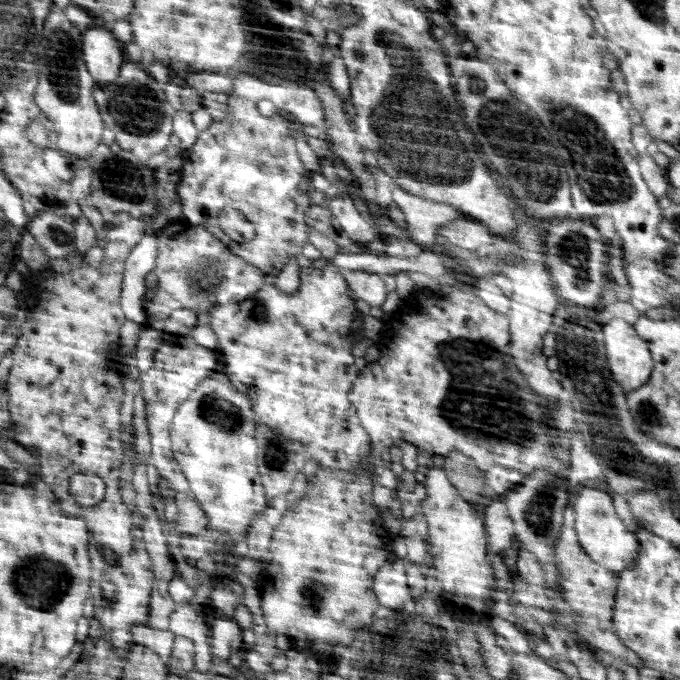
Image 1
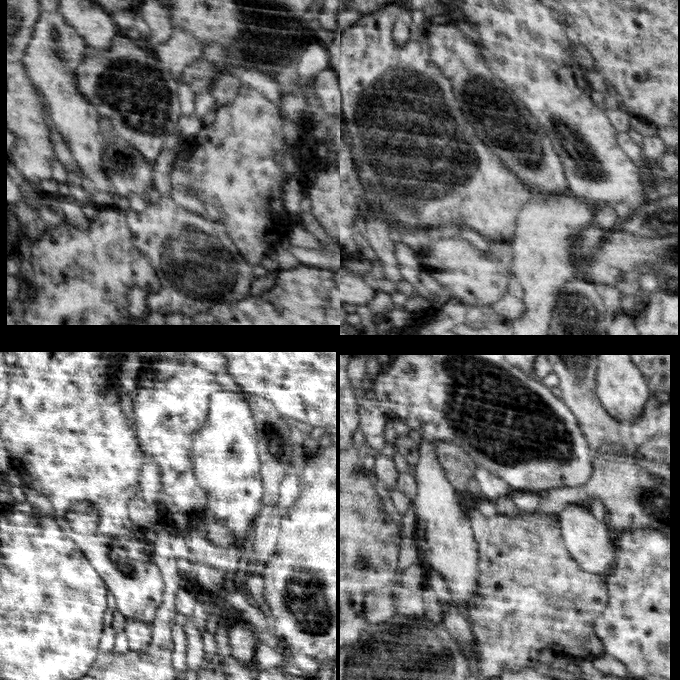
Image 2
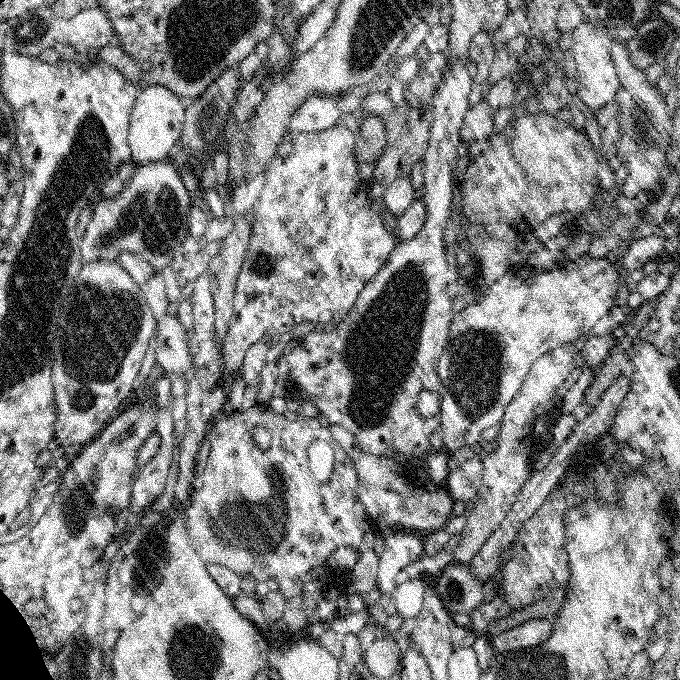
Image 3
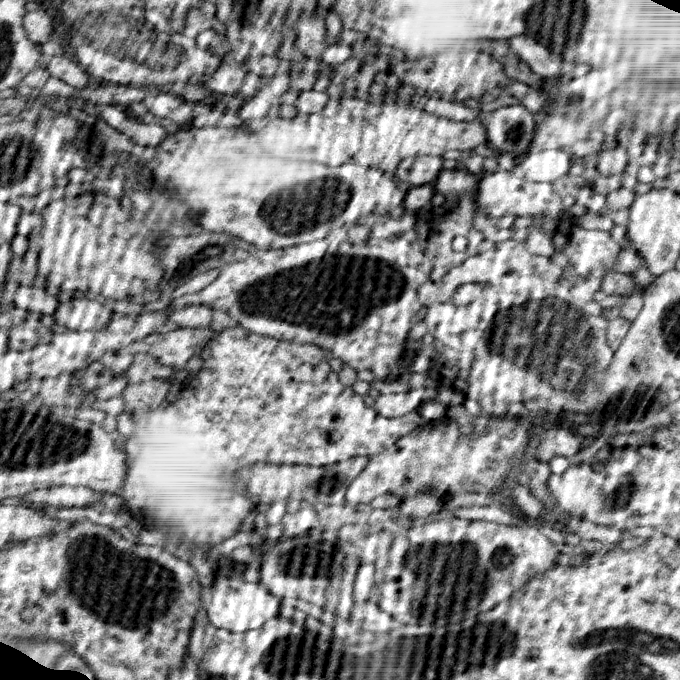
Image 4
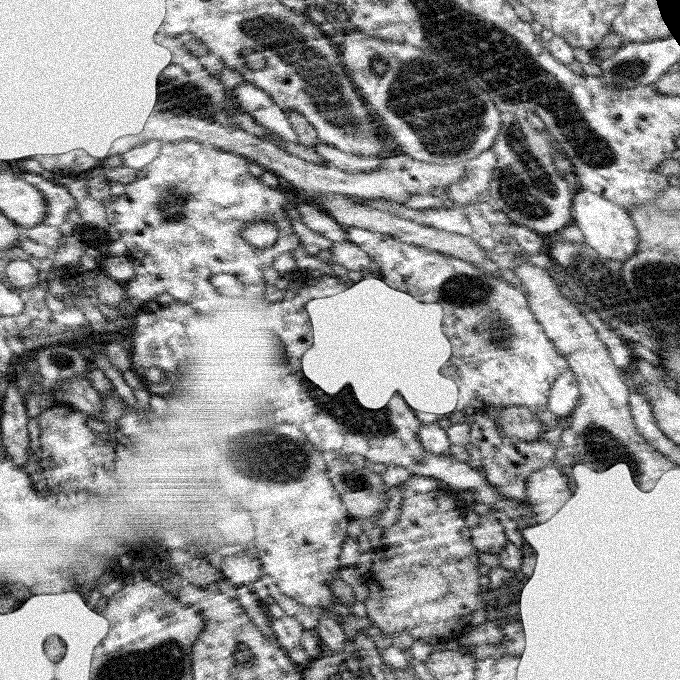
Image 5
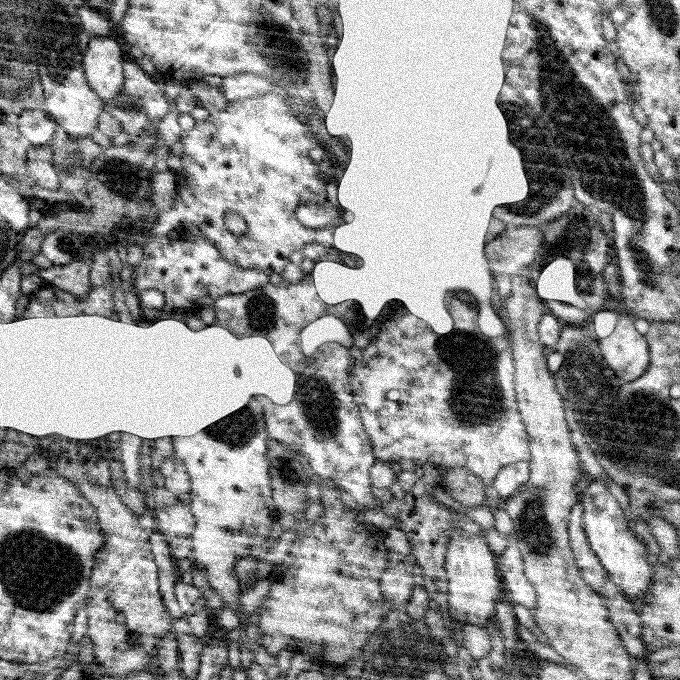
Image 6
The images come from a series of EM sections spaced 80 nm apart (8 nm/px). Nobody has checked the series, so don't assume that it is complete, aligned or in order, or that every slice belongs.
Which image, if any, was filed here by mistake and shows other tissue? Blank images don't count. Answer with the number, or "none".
none

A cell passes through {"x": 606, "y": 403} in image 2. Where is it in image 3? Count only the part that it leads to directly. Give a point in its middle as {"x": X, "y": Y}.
{"x": 158, "y": 115}

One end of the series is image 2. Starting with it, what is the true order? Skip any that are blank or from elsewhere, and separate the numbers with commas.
2, 1, 6, 5, 3, 4

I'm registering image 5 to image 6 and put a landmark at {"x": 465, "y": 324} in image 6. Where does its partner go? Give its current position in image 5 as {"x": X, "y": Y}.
{"x": 461, "y": 270}

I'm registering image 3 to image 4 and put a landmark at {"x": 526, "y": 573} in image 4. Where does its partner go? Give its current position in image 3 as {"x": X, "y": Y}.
{"x": 63, "y": 410}

